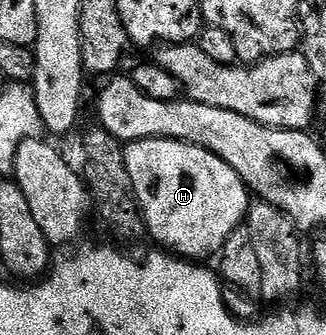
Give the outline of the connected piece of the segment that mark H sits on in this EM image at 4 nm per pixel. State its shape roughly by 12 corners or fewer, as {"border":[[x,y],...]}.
{"border":[[134,140],[124,153],[147,235],[204,262],[250,209],[210,150]]}

